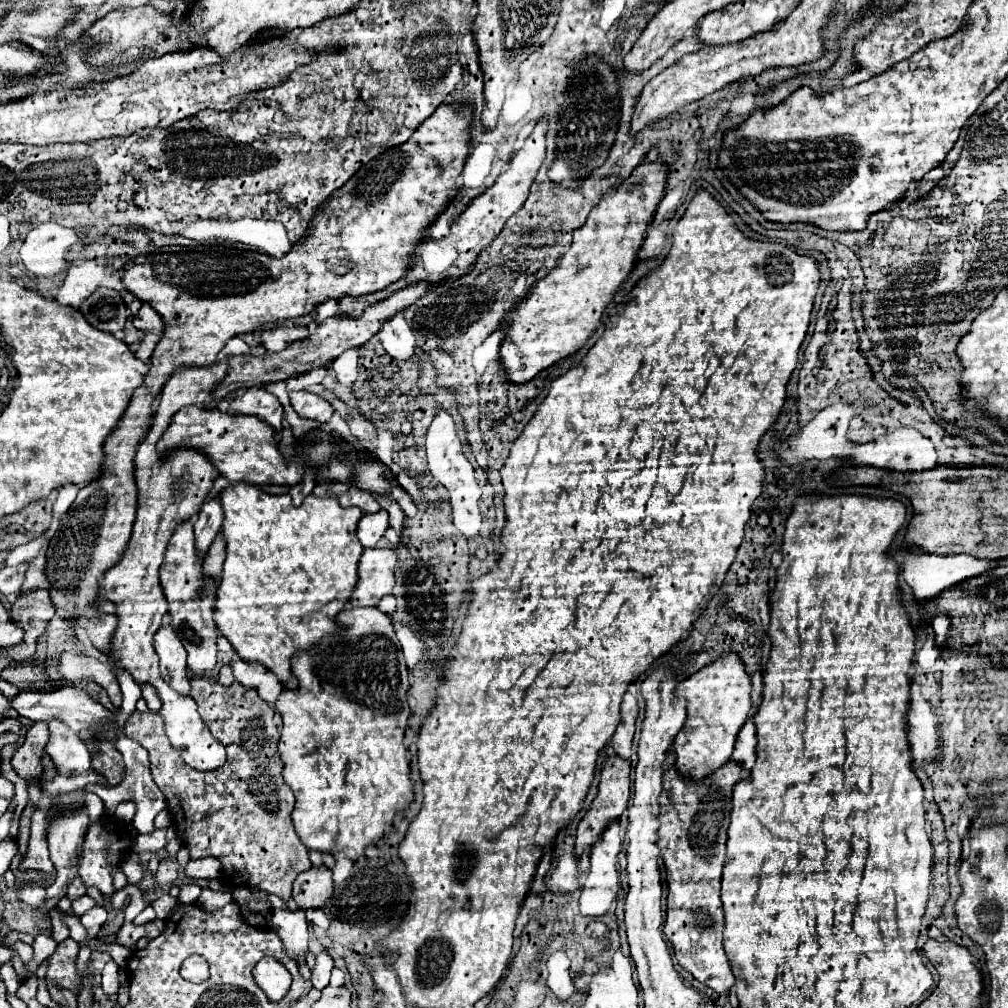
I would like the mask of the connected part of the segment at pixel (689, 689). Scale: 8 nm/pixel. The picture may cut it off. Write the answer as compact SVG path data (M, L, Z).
M727 653L697 673L685 677L677 685L677 693L681 693L687 703L687 721L673 743L677 753L677 769L689 777L707 777L707 773L731 759L737 733L749 719L753 707L751 675L745 671L739 655Z

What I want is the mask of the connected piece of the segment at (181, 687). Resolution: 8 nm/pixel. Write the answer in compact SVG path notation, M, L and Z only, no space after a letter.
M161 627L155 633L153 645L159 655L159 669L165 683L173 687L177 693L189 695L191 683L189 683L189 673L187 673L187 663L185 663L187 653L179 637L173 633L171 627Z

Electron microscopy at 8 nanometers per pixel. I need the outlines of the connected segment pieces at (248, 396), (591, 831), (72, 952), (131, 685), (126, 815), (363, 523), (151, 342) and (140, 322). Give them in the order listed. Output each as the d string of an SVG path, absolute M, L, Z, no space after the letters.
M265 387L247 389L241 397L235 397L225 409L229 413L239 413L239 415L257 415L263 421L267 421L271 427L275 427L275 431L281 431L283 405Z
M619 755L605 757L603 769L601 769L601 779L599 779L599 791L597 791L597 797L593 799L589 811L587 811L585 817L579 821L579 827L577 827L575 855L583 855L585 851L589 851L589 849L593 847L593 841L597 841L597 837L601 835L601 829L605 829L605 825L607 825L609 821L619 819L619 815L625 811L627 801L629 801L629 791L631 791L629 771L631 771L629 759L623 759L623 757L619 757Z
M65 939L57 945L55 953L51 955L51 965L45 975L45 983L55 983L63 989L69 989L73 993L81 991L81 977L77 971L77 953L79 943L73 939Z
M115 667L115 677L117 677L121 691L123 691L123 703L121 703L121 711L119 711L119 717L117 717L117 725L119 725L119 729L123 729L125 719L135 711L135 703L141 697L141 689L135 683L135 679L131 677L131 673L127 673L125 669Z
M123 801L117 805L117 819L123 823L129 823L135 815L135 805L131 801Z
M385 509L377 513L365 513L357 527L357 537L363 543L363 547L373 547L389 529L389 515Z
M147 333L147 335L139 341L139 345L137 345L137 349L135 349L137 359L141 359L141 361L147 363L149 357L151 357L151 353L153 353L153 349L155 349L155 345L157 345L157 341L159 341L159 335Z
M145 303L139 309L139 313L133 317L133 325L141 331L155 331L155 333L163 331L163 319L151 305L145 305Z

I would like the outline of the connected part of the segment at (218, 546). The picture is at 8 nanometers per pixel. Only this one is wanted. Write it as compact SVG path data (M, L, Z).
M219 531L205 557L205 573L209 573L209 577L219 577L223 561L225 561L225 539L223 533Z

